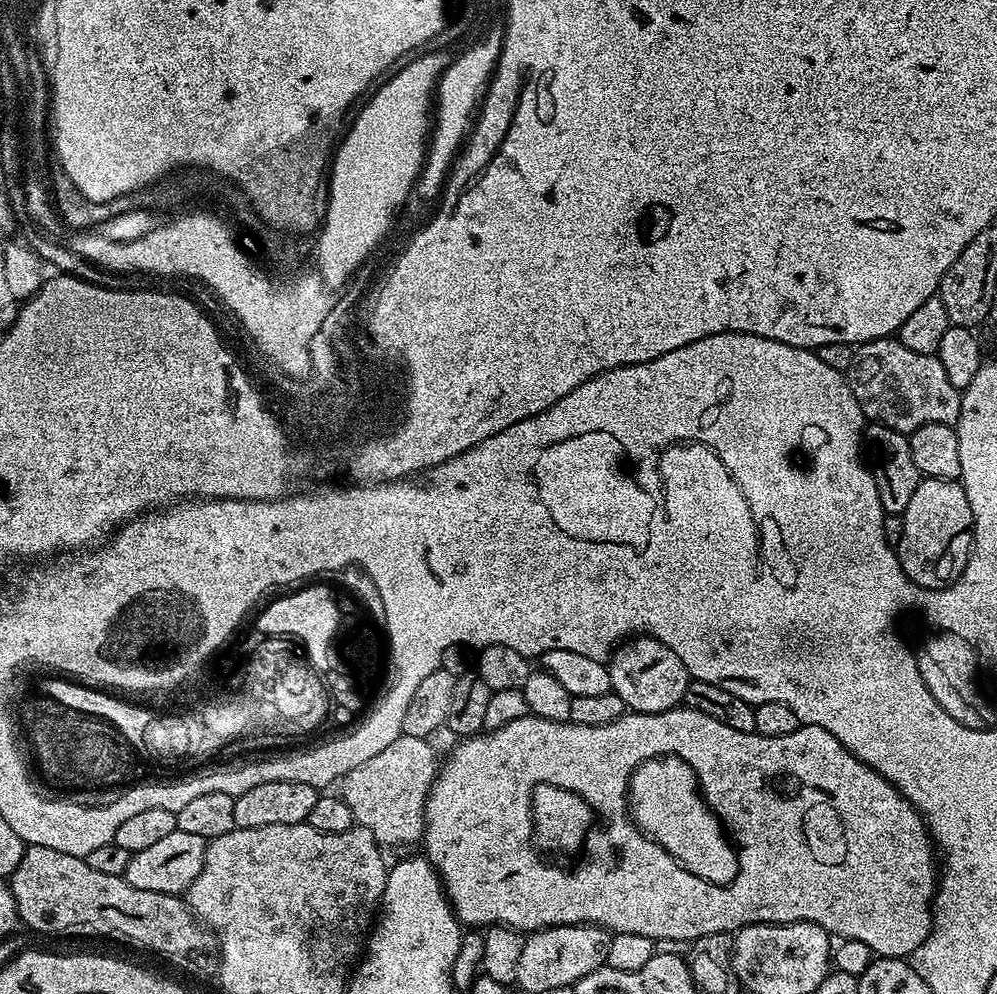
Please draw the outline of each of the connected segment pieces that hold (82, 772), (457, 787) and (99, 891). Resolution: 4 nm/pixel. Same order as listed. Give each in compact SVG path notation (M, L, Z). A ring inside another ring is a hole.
M40 698L37 699L37 704L32 704L24 712L24 720L28 723L28 740L32 743L32 752L36 755L36 760L40 763L40 768L49 776L52 780L57 780L60 784L65 784L68 788L108 788L111 784L120 784L123 785L124 779L128 776L128 763L131 762L132 758L134 759L133 753L130 751L129 744L119 733L119 730L116 729L112 724L108 724L105 720L96 719L93 716L87 716L86 713L79 713L78 710L68 709L64 705L56 704L55 701L51 699Z
M677 706L665 712L628 710L609 724L574 724L567 720L554 722L550 718L538 718L529 714L518 718L518 722L510 722L501 728L485 730L479 736L461 739L457 744L460 745L449 754L448 760L446 756L441 763L440 770L436 774L436 781L432 783L432 789L424 807L424 835L422 837L424 849L422 852L436 867L436 872L444 884L444 893L447 894L452 910L456 913L456 919L460 921L461 925L480 930L493 924L507 924L508 927L516 928L519 932L531 934L554 926L596 924L600 928L607 928L612 934L617 932L646 934L646 938L655 941L666 938L694 941L706 934L718 934L719 932L735 934L751 924L793 924L801 920L822 926L827 930L829 937L866 942L866 946L870 946L870 950L880 958L911 957L912 952L918 950L922 942L926 942L932 930L934 923L932 906L936 898L938 883L938 852L932 843L932 837L928 834L928 828L924 825L923 818L920 817L920 811L892 783L882 778L882 774L866 766L866 762L854 758L854 754L850 754L846 746L842 746L842 742L838 742L838 738L834 738L834 734L830 734L830 730L822 726L806 724L794 730L794 734L786 734L782 738L770 738L759 736L756 731L739 732L732 729L731 726L722 726L718 718L710 718L710 714L702 714L702 710ZM658 756L677 756L678 759L685 760L694 770L696 781L700 783L700 790L705 797L720 796L720 808L718 807L720 823L726 829L736 849L738 867L731 884L723 886L711 884L690 874L690 870L683 868L679 860L669 854L658 842L644 835L626 815L626 797L630 777L642 762L654 760ZM540 784L570 790L582 797L592 807L597 817L604 816L604 821L601 824L599 821L584 840L582 849L584 861L574 865L573 868L559 868L556 864L547 864L546 861L540 860L541 853L534 847L532 792Z
M29 844L25 847L22 854L22 862L18 862L18 866L13 870L10 877L10 887L14 902L17 904L19 923L21 925L25 924L28 928L33 928L36 932L73 932L76 936L125 936L130 943L137 944L140 948L149 948L150 951L157 952L160 956L165 956L174 967L181 968L184 972L193 972L196 976L200 976L204 972L204 959L207 956L215 957L220 951L220 942L216 933L211 928L201 924L193 916L192 909L188 907L187 903L179 895L167 896L154 890L138 890L134 886L130 886L130 882L126 882L123 876L101 874L99 870L94 870L94 866L88 864L85 857L62 854L62 850L50 850L50 846L34 846Z

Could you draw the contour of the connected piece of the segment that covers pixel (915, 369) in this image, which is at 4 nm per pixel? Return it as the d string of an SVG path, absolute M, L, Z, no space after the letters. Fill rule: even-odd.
M896 338L871 340L854 351L854 362L846 373L848 385L858 398L865 421L911 434L930 422L955 425L960 416L961 389L955 388L942 370L938 357L914 354Z

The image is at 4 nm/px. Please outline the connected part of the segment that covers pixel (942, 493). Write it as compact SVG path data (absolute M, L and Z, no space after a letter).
M921 479L918 490L914 490L914 495L910 498L910 506L906 506L903 512L904 525L902 526L902 538L894 546L896 550L896 563L902 566L903 572L912 579L914 583L923 588L946 588L954 583L964 573L964 567L968 564L968 556L972 553L972 534L974 525L972 522L972 511L970 510L970 502L966 498L966 490L964 485L954 480L929 480Z

